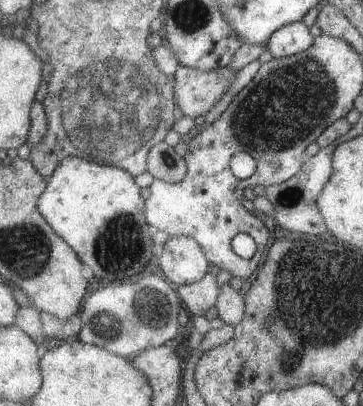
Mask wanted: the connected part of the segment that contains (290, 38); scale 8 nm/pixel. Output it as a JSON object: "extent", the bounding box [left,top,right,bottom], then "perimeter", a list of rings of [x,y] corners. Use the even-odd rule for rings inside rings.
{"extent":[268,21,314,57],"perimeter":[[[301,21],[286,24],[271,35],[268,50],[274,57],[288,57],[311,48],[314,43],[309,26]]]}

